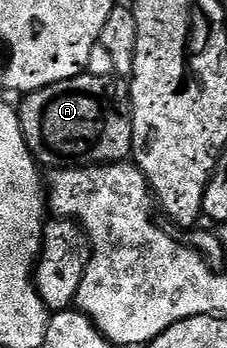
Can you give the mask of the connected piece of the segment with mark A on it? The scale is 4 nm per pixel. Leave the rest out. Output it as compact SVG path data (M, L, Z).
M88 73L84 75L76 75L67 81L59 81L50 87L44 87L38 91L30 91L24 96L25 99L19 103L19 114L21 116L21 128L23 129L23 137L25 144L29 146L29 151L33 154L33 158L38 164L45 169L60 169L70 165L84 165L87 167L95 167L103 163L120 163L128 160L133 154L133 99L129 96L129 83L124 78L118 77L116 74L107 77L95 77Z

